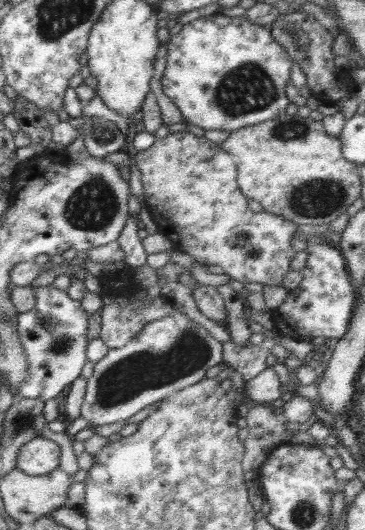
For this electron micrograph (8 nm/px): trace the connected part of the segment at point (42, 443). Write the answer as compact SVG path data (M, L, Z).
M43 437L20 446L16 468L34 476L47 475L59 468L60 447Z

